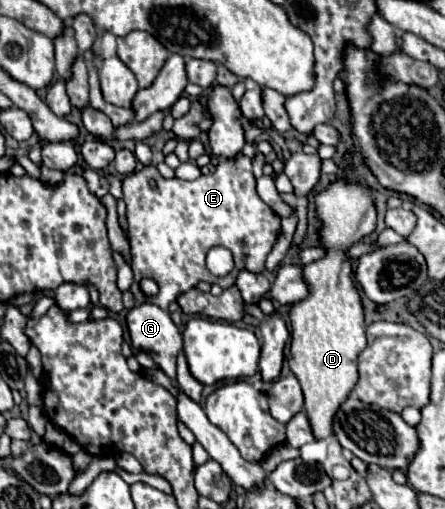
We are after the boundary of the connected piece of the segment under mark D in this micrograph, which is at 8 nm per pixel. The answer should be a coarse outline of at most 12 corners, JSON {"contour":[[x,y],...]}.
{"contour":[[354,176],[316,194],[324,256],[302,266],[287,361],[316,438],[358,380],[364,306],[348,250],[376,230]]}

